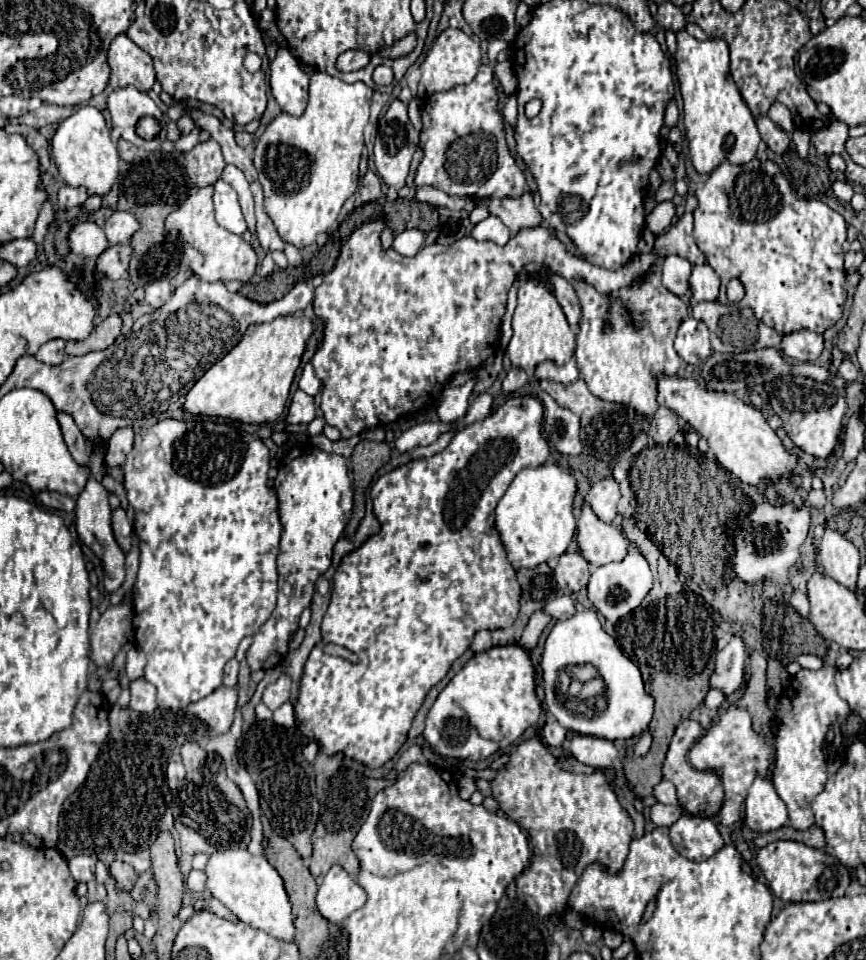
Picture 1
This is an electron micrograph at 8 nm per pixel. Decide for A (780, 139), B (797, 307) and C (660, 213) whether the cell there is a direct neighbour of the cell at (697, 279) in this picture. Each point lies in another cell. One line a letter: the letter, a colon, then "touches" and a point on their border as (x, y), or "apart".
A: apart
B: touches (718, 277)
C: apart

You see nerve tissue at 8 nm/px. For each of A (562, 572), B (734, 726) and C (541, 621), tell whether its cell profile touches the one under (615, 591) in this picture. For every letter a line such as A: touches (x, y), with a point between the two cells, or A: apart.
A: touches (589, 577)
B: apart
C: apart

